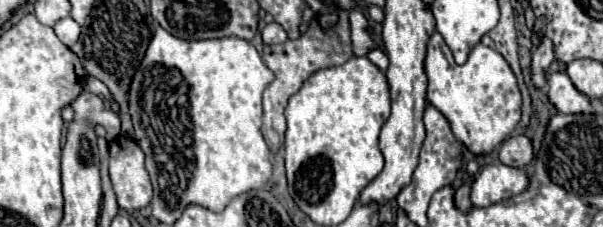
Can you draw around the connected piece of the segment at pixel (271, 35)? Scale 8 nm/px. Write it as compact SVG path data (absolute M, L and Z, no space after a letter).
M270 23L270 25L266 25L262 29L262 39L264 39L266 45L274 45L274 43L284 43L288 39L288 35L286 35L286 31L284 31L282 25Z

